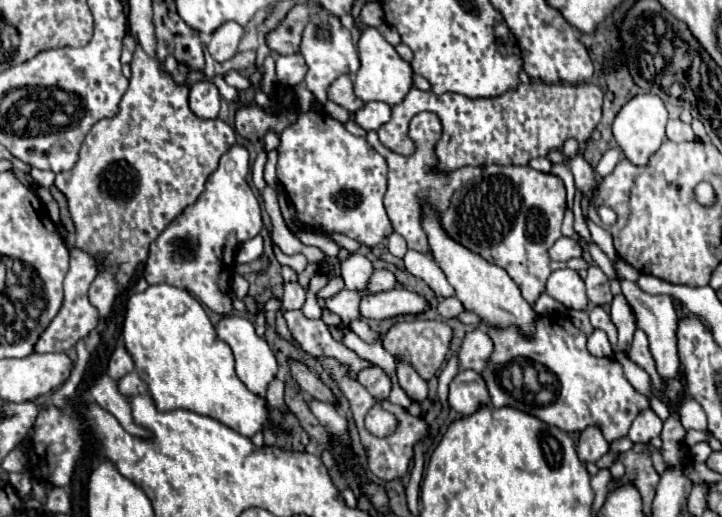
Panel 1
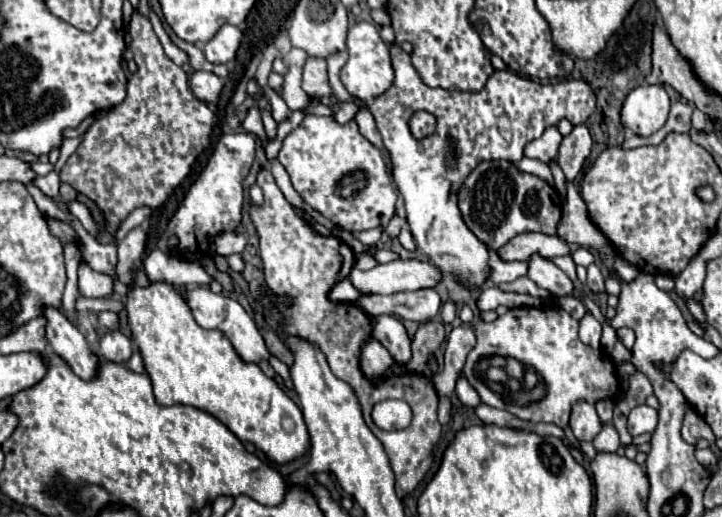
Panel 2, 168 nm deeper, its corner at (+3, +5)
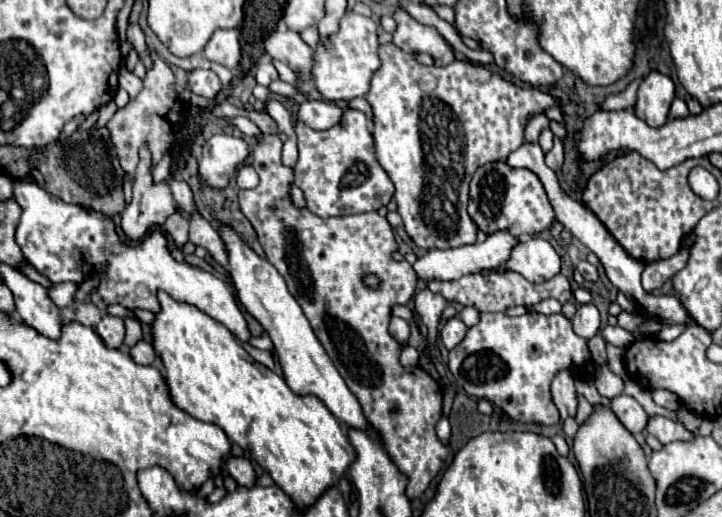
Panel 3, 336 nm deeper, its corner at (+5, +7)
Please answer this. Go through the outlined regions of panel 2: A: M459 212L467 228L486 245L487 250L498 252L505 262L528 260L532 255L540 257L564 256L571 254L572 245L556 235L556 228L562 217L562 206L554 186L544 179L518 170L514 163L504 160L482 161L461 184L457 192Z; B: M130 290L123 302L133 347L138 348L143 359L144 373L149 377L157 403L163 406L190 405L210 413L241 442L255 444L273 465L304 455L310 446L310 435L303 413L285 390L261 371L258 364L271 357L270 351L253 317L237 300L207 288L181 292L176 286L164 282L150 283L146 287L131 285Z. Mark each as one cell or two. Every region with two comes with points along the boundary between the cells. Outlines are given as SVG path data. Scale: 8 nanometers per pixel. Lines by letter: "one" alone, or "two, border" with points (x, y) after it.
A: two, border (555, 234), (523, 231), (513, 236), (498, 252)
B: two, border (182, 292), (181, 297), (199, 325), (220, 330), (243, 360), (257, 364)

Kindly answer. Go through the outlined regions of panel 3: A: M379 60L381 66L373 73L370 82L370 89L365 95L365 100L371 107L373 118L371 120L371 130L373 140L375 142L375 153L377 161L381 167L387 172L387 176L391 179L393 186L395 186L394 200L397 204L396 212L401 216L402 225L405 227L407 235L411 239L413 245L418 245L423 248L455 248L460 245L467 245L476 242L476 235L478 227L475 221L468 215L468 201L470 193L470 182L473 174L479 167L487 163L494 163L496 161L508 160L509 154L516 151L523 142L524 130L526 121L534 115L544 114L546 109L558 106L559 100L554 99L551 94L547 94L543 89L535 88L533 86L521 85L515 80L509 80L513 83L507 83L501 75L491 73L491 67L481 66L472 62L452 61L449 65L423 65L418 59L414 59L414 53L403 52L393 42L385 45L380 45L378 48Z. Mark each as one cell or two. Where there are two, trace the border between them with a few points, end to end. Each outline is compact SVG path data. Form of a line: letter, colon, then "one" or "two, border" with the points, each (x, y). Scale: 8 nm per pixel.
A: one

